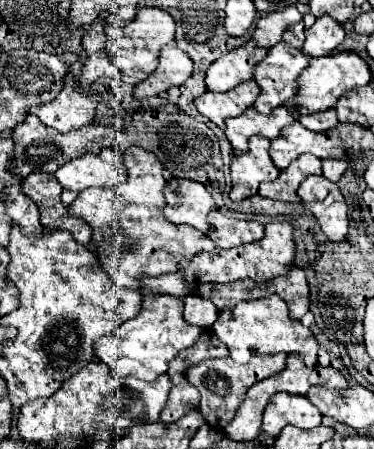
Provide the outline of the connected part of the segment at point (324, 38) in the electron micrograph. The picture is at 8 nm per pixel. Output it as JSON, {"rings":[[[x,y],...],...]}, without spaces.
{"rings":[[[319,17],[307,31],[305,31],[305,53],[311,57],[331,55],[343,41],[345,33],[343,27],[333,21],[331,17]]]}

